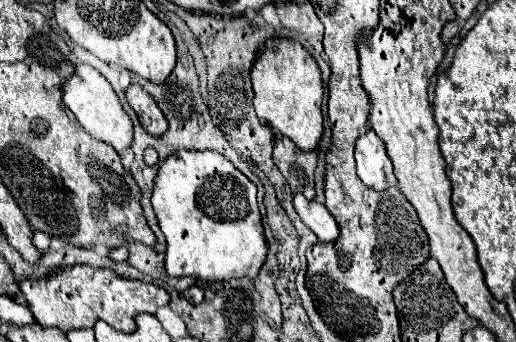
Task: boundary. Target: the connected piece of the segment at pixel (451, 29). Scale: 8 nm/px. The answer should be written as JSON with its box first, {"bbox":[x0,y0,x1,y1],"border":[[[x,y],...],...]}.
{"bbox":[442,19,460,45],"border":[[[454,19],[454,21],[448,21],[446,25],[444,25],[444,29],[442,29],[442,41],[444,41],[444,45],[448,45],[450,43],[450,39],[456,35],[460,31],[460,23],[458,23],[458,19]]]}

